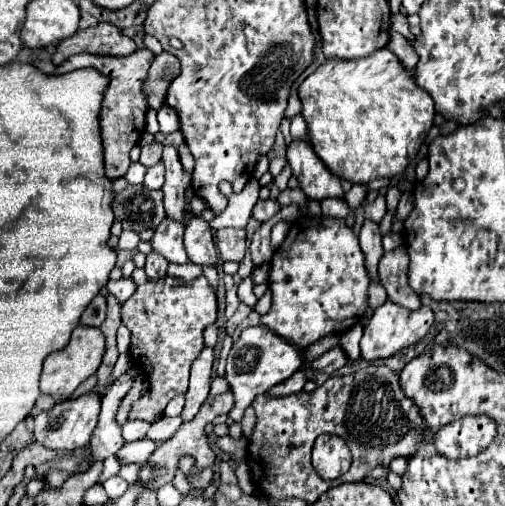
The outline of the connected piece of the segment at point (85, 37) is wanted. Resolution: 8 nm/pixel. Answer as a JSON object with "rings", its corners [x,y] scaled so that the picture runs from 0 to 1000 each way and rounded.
{"rings":[[[188,47],[172,59],[152,59],[141,75],[129,75],[113,87],[113,103],[105,107],[105,123],[117,130],[137,111],[176,103],[196,111],[251,111],[267,103],[267,83],[236,63],[224,47]]]}

